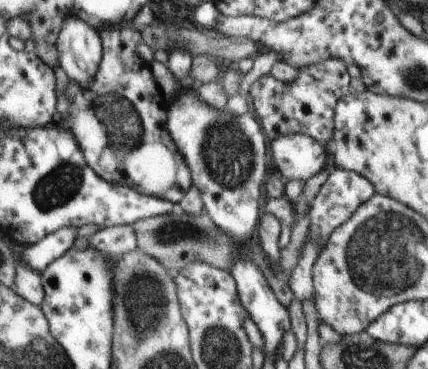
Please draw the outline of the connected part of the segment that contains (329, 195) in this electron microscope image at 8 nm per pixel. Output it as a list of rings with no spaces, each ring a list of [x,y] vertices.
[[[339,168],[330,170],[326,180],[320,185],[316,196],[312,199],[307,212],[309,220],[307,237],[298,262],[287,282],[289,289],[292,291],[291,297],[295,296],[301,301],[312,297],[311,268],[318,253],[321,251],[320,247],[323,247],[332,232],[334,232],[337,227],[340,227],[342,223],[352,218],[353,212],[356,211],[362,203],[365,203],[366,200],[372,198],[375,192],[376,190],[373,188],[373,184],[370,184],[370,181],[366,177],[359,175],[357,172]]]

